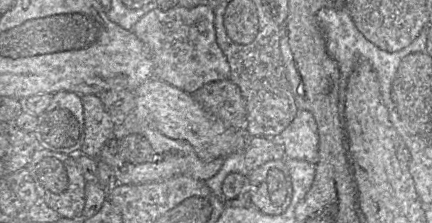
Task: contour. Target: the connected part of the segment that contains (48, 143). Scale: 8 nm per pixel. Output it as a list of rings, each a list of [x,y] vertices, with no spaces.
[[[67,91],[54,93],[49,106],[38,116],[36,135],[40,147],[65,154],[81,153],[85,139],[82,96]]]

